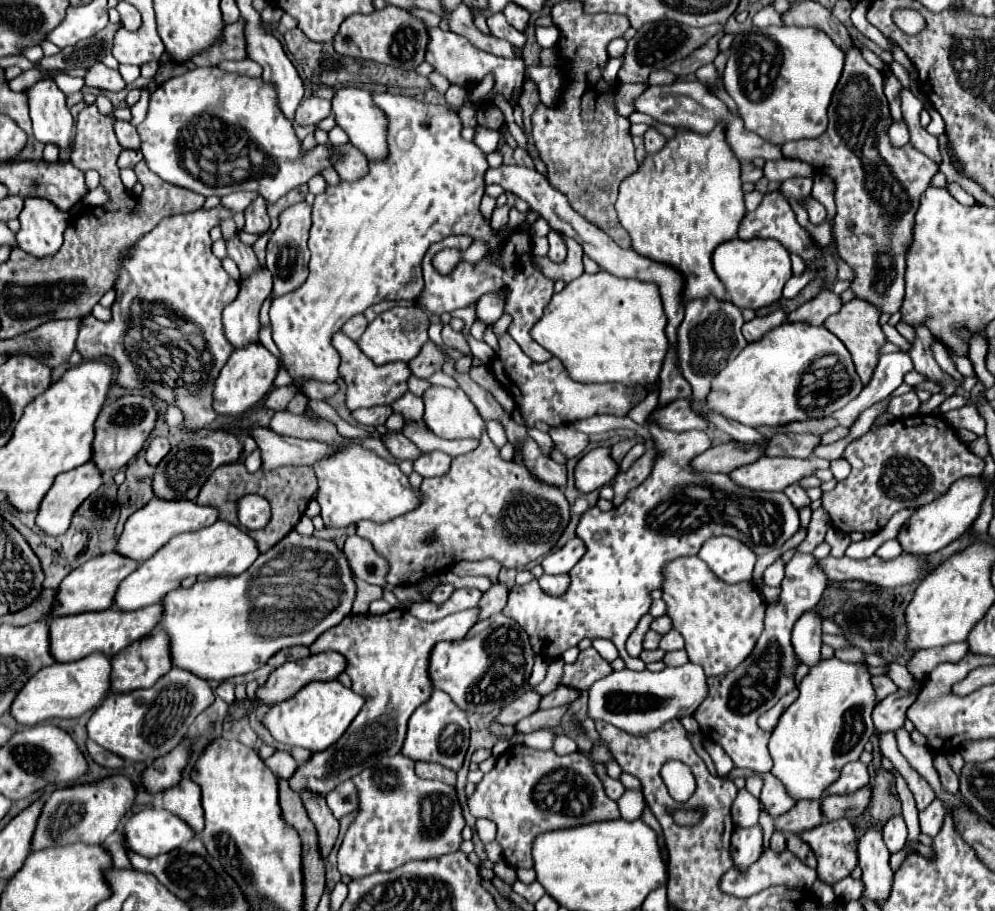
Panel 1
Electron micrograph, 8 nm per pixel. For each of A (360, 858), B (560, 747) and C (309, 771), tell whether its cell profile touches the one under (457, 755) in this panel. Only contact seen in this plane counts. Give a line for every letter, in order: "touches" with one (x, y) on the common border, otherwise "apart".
A: touches (408, 757)
B: apart
C: touches (410, 718)

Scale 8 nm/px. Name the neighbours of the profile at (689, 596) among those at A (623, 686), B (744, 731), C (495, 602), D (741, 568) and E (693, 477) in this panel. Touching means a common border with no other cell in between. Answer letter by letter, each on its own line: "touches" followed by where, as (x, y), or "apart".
A: touches (700, 667)
B: touches (751, 649)
C: apart
D: touches (717, 575)
E: touches (672, 560)

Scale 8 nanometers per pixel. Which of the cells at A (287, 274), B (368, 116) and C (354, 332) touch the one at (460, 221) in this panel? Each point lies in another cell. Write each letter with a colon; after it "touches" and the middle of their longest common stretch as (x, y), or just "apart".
A: touches (309, 257)
B: touches (385, 128)
C: touches (349, 319)

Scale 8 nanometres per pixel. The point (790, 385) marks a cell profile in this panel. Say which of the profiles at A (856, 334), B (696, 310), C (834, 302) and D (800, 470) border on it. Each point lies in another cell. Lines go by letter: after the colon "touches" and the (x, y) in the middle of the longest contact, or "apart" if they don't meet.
A: touches (846, 349)
B: touches (718, 372)
C: touches (804, 321)
D: apart

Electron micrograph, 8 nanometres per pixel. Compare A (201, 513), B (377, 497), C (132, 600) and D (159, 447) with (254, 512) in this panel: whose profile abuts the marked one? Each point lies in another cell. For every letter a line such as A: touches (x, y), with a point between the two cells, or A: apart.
A: apart
B: apart
C: touches (244, 528)
D: apart

